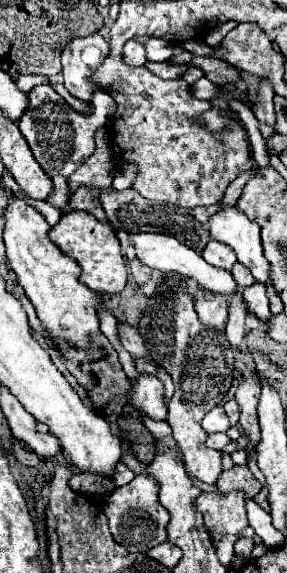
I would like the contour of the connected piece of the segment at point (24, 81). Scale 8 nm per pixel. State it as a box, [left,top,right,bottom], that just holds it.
[17,76,49,92]

